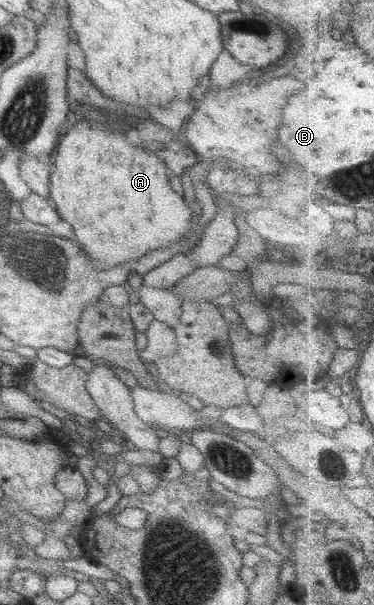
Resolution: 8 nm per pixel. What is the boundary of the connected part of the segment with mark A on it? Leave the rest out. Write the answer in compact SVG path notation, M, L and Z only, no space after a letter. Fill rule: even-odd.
M80 122L76 126L72 126L70 130L62 131L62 138L60 142L56 144L56 157L54 156L54 168L55 170L49 176L49 198L50 204L53 205L53 209L59 216L60 221L68 222L74 230L74 236L80 244L80 250L85 254L86 258L91 260L93 268L110 268L117 264L124 264L125 262L131 262L132 260L138 260L141 256L156 250L157 248L166 248L176 244L189 230L191 230L191 221L194 219L190 207L185 200L182 200L182 196L178 196L170 184L168 184L168 176L166 176L166 166L152 154L146 154L144 152L144 144L140 144L138 148L136 146L130 146L126 140L124 140L124 134L122 132L110 132L108 126L100 126L100 124L88 124L88 122ZM94 234L102 234L102 238L106 242L98 242Z

